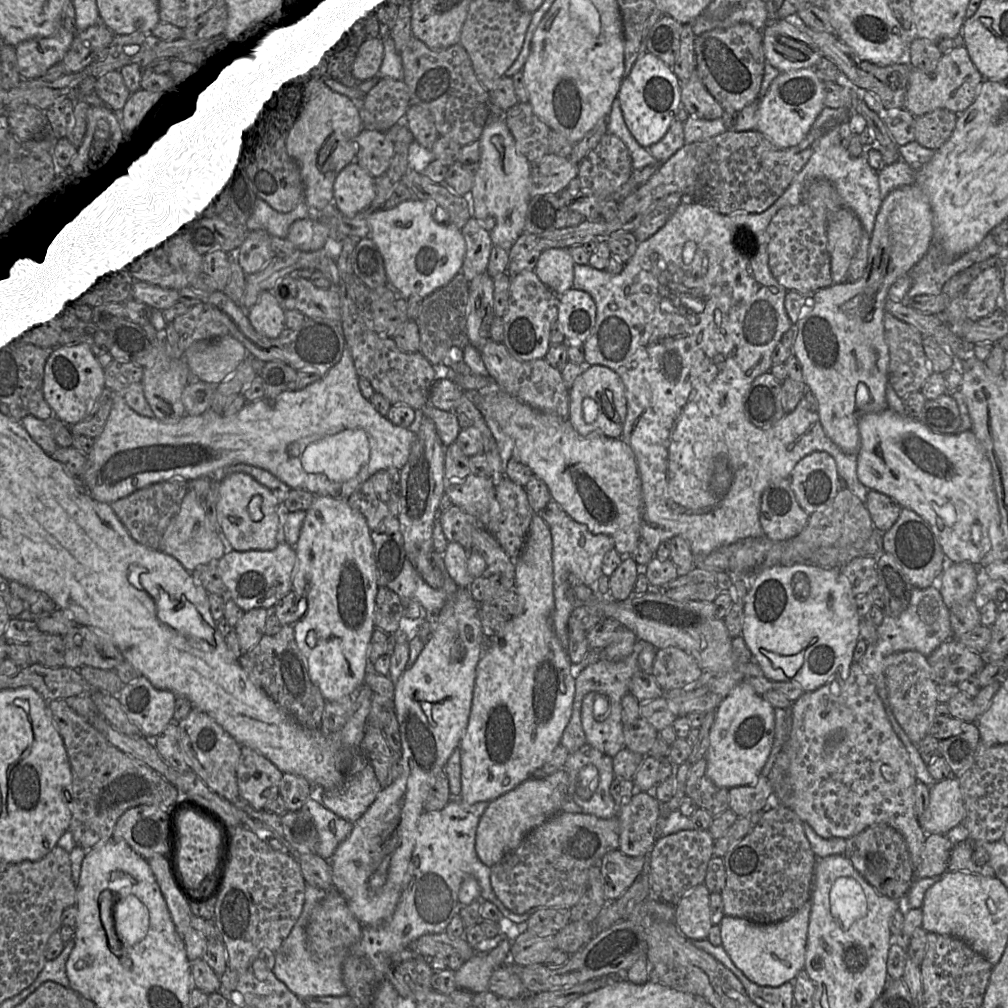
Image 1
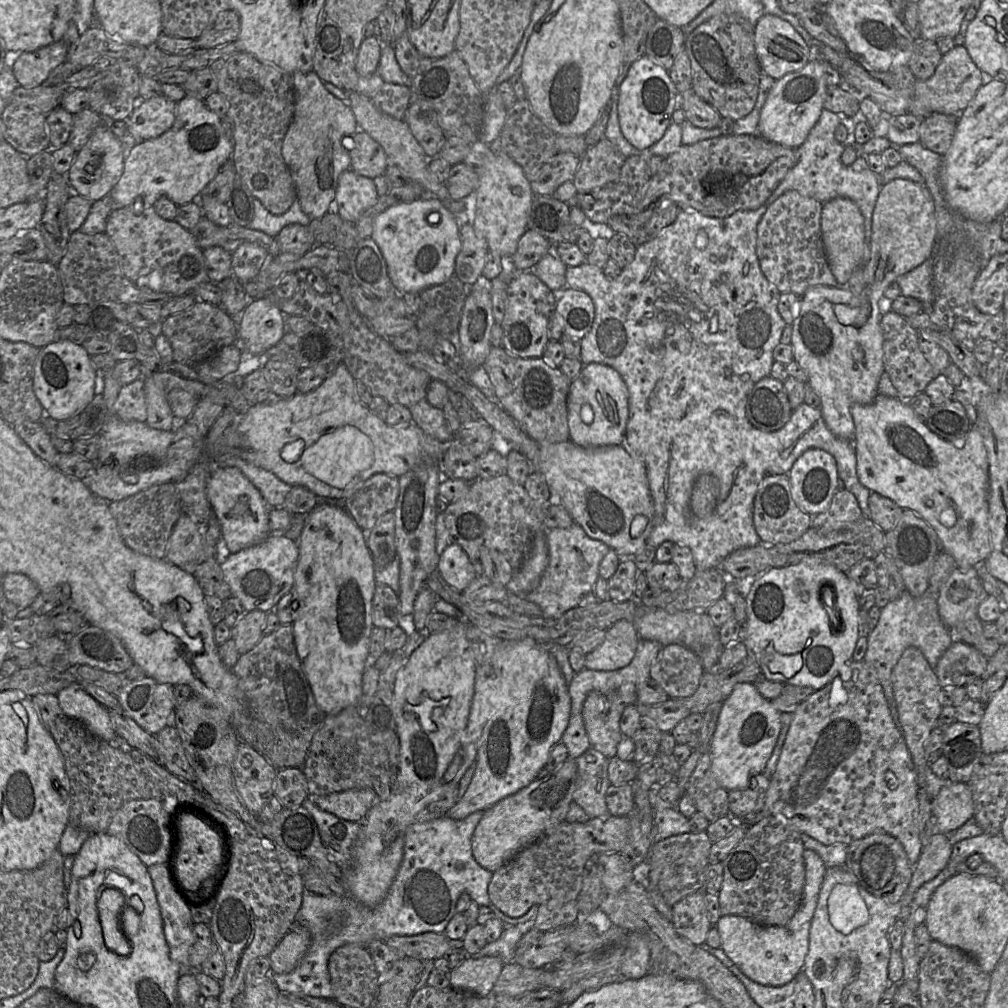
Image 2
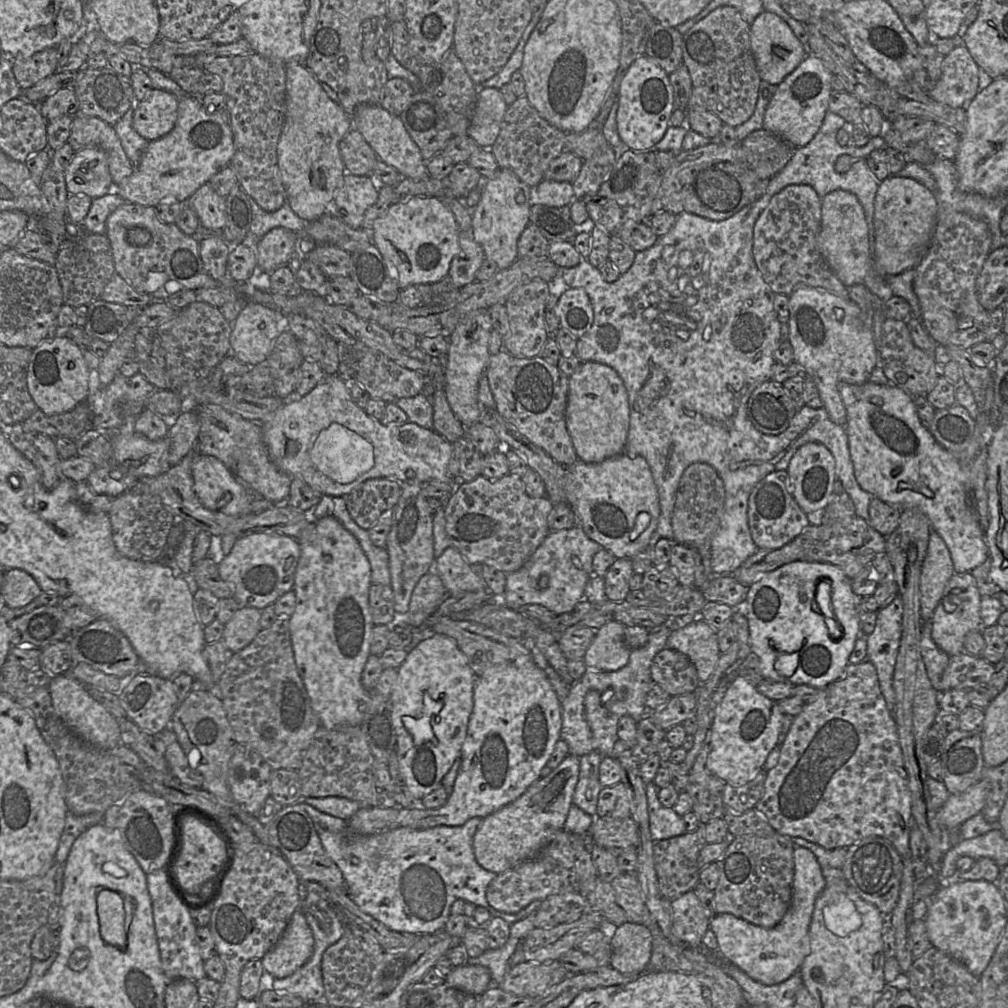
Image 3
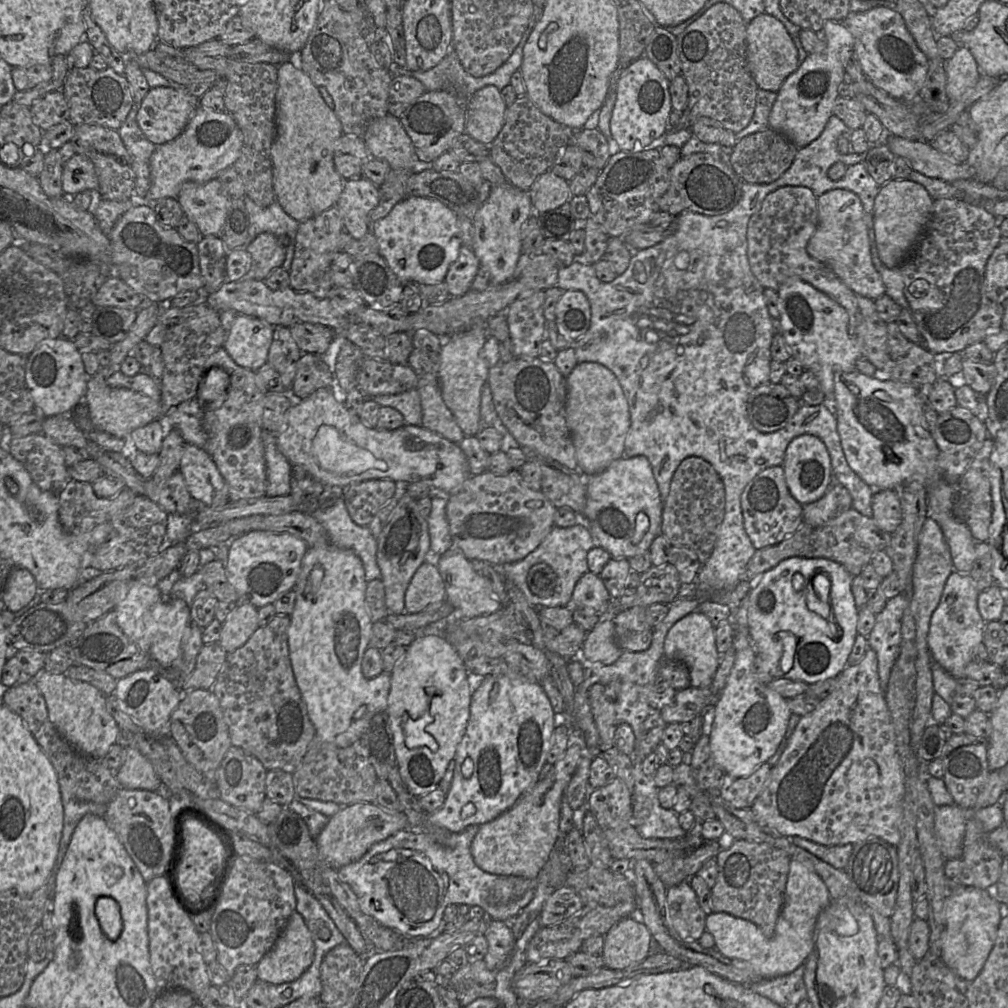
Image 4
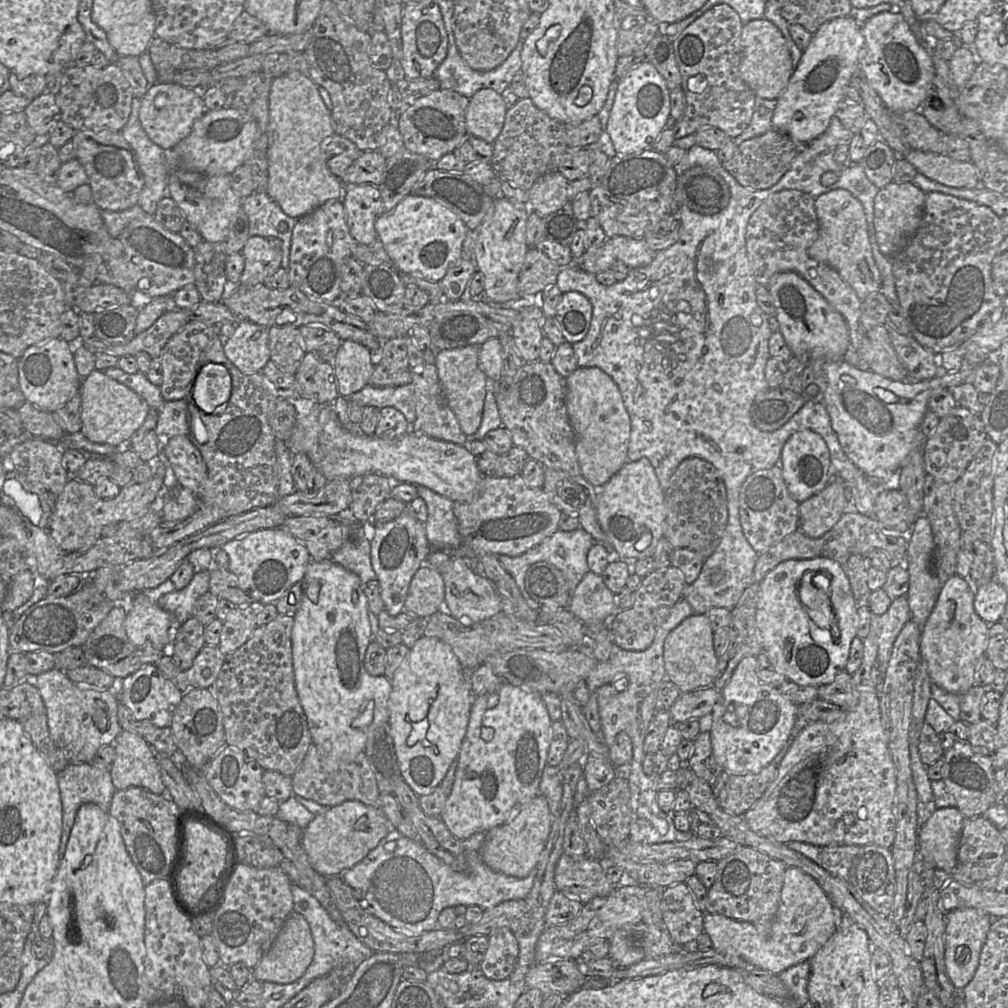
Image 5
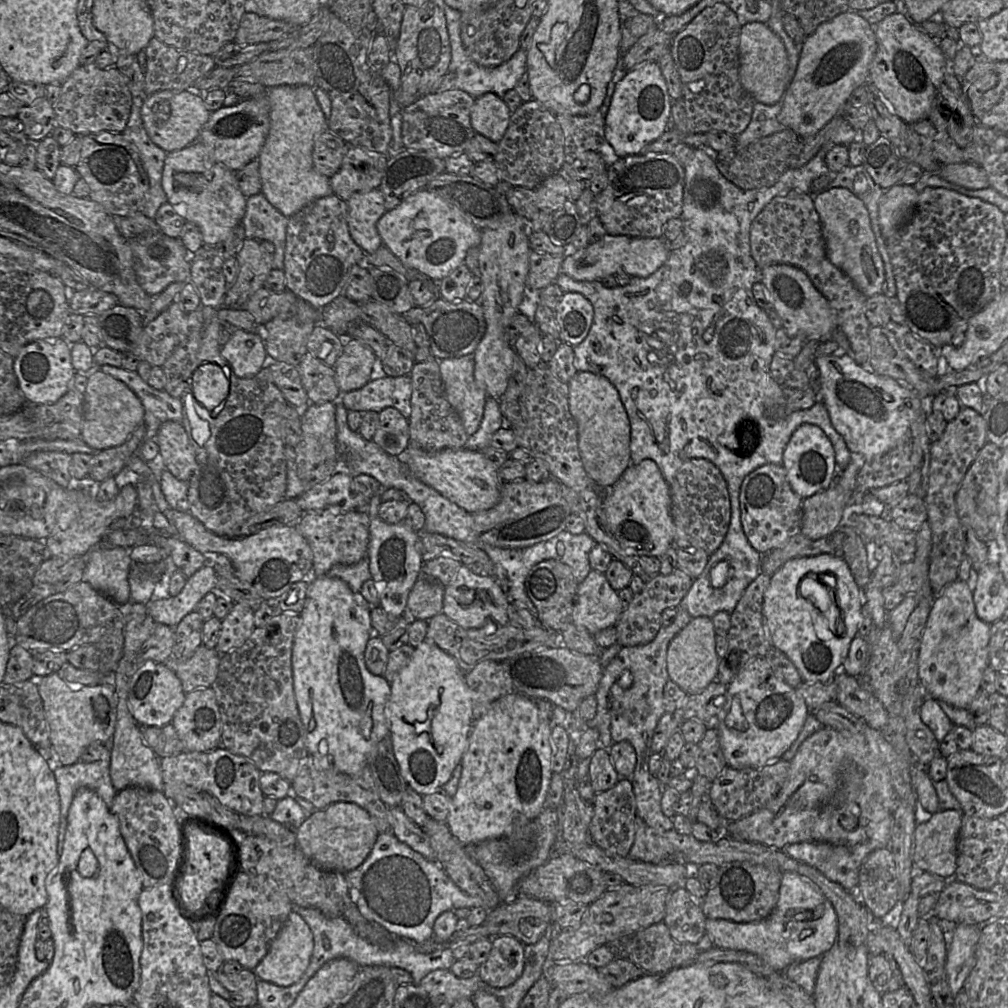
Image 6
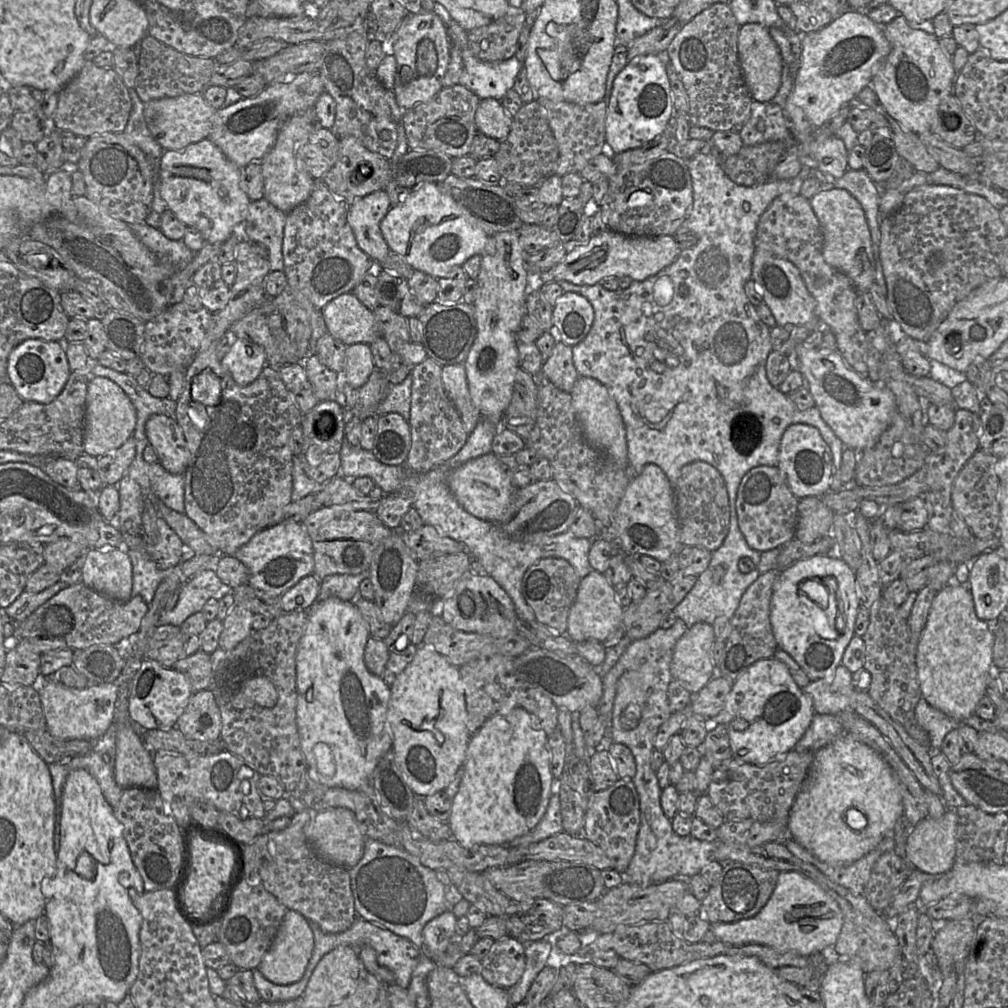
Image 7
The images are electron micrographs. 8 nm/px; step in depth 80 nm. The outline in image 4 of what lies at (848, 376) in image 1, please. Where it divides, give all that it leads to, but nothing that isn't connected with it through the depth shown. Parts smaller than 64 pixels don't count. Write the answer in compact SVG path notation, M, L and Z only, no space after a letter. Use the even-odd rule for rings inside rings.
M891 179L879 189L874 201L873 225L878 255L888 268L899 268L913 253L932 215L934 199L914 181ZM789 279L779 287L777 294L781 334L784 336L791 356L800 362L804 370L809 370L816 376L825 394L825 400L831 406L834 397L834 374L835 372L849 373L856 370L856 361L862 357L862 340L856 334L849 333L847 311L811 284L801 279Z

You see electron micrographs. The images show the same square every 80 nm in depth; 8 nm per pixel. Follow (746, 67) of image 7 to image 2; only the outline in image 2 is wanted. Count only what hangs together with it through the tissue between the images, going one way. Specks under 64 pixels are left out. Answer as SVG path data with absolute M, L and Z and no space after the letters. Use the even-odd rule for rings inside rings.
M765 13L754 26L754 47L762 72L775 80L802 69L812 60L809 46L792 25L784 19L768 13Z

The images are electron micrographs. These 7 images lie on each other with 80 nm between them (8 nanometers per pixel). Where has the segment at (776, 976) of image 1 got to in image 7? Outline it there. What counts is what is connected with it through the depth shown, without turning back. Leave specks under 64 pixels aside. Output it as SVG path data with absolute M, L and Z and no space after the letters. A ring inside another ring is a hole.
M780 871L773 893L753 917L730 923L710 925L716 939L727 945L759 944L802 956L829 951L836 944L843 925L838 903L810 878L796 871Z

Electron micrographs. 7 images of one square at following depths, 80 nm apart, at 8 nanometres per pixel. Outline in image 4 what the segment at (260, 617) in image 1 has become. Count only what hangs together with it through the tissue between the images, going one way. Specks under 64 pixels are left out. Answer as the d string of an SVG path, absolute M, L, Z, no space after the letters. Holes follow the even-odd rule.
M249 603L237 604L222 624L218 642L227 653L242 647L259 627L258 609Z

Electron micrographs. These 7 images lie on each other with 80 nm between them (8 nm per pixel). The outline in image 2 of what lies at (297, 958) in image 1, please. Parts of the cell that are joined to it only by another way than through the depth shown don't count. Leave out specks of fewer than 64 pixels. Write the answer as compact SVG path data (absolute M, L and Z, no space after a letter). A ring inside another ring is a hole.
M305 891L300 910L296 916L296 923L307 928L311 935L311 945L298 965L289 973L276 974L271 972L271 977L279 990L285 994L302 993L307 996L333 999L331 977L328 969L330 955L340 946L336 936L340 936L348 926L348 918L344 913L346 908L345 897L324 896L310 891Z

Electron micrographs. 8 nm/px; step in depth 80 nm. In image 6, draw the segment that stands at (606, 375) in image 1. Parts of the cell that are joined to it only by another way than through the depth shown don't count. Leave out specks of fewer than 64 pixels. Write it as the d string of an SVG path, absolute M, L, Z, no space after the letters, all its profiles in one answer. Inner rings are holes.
M577 371L568 382L569 410L578 427L578 448L587 474L601 489L611 488L630 465L630 421L614 385L604 376Z

